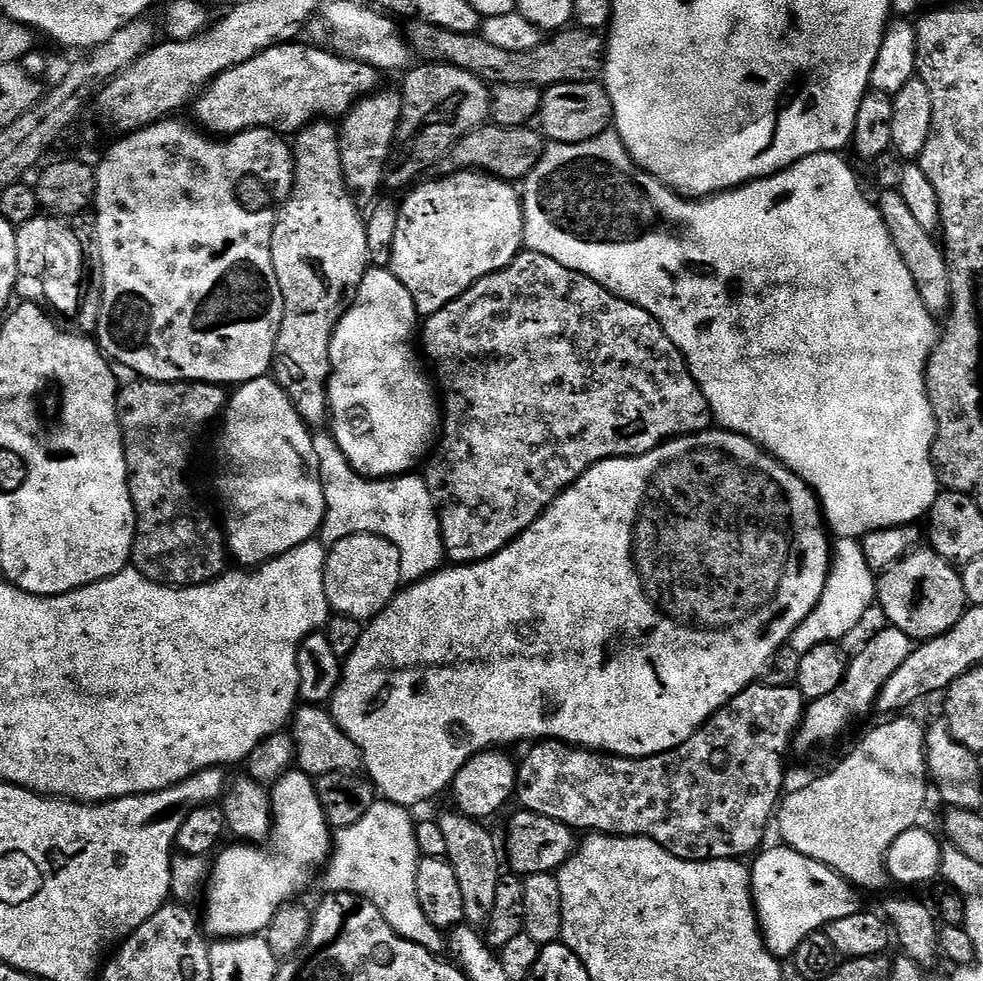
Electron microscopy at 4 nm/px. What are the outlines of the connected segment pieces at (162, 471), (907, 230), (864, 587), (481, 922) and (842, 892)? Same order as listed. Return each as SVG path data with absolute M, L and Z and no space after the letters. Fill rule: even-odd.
M138 378L133 384L123 385L116 393L116 416L120 419L120 433L124 436L124 453L126 454L126 466L128 467L128 485L130 486L130 498L134 502L134 510L136 511L136 537L132 543L132 558L131 563L138 569L146 579L153 580L156 584L170 584L174 588L193 588L196 584L206 584L209 580L216 580L219 576L224 575L225 572L229 571L230 568L230 553L228 551L228 545L224 539L224 529L218 523L217 517L216 520L208 512L200 512L200 508L196 504L192 504L192 500L188 497L188 484L184 481L184 471L188 468L188 463L192 460L192 447L196 444L196 439L204 432L204 427L207 424L212 424L221 419L222 413L225 408L228 406L229 393L225 391L223 387L219 384L207 384L206 382L198 382L197 380L179 380L171 384L170 382L158 382L157 380L146 380L143 378Z
M884 190L878 207L898 254L902 254L902 262L906 262L906 270L910 270L910 278L914 278L914 286L918 286L926 310L934 314L947 313L952 307L952 294L948 259L941 241L933 233L922 230L922 225L914 219L898 190Z
M841 536L835 541L834 551L832 553L832 568L828 572L828 581L822 592L822 598L818 602L818 606L814 606L814 610L802 622L802 626L798 626L794 630L790 646L800 653L806 653L814 650L814 646L822 646L823 644L834 644L843 641L843 636L848 636L860 623L864 620L864 615L877 603L876 598L876 581L877 573L873 572L868 565L868 559L864 553L864 545L855 536Z
M450 810L438 816L442 834L446 838L446 857L458 878L462 890L462 908L464 919L469 925L484 926L494 909L494 898L497 897L499 880L502 875L502 848L479 819L464 816L457 810Z
M765 847L751 861L750 871L752 902L756 906L756 919L760 921L760 933L768 949L777 958L785 958L795 954L810 934L827 929L828 924L838 922L838 918L858 914L862 910L862 892L830 866L806 858L806 854L798 854L793 848L779 847Z

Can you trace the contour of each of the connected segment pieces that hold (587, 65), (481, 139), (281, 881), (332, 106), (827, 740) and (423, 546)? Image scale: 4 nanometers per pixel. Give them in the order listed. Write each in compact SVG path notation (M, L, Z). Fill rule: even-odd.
M409 24L412 25L406 28L406 39L408 47L417 57L424 56L420 58L466 70L489 86L513 84L543 90L556 84L595 81L604 71L605 37L589 28L569 26L545 39L543 44L534 46L534 50L526 50L526 54L517 54L511 50L501 50L491 42L483 40L479 34L454 34L454 30L446 30L433 24Z
M485 122L470 134L466 134L448 151L442 160L443 171L451 174L475 170L497 176L499 180L520 182L532 173L545 147L545 137L535 127L500 126L493 122Z
M289 770L271 785L270 795L272 798L272 834L270 839L257 846L247 842L233 843L233 848L225 847L223 851L215 857L211 873L208 877L206 891L202 897L204 912L202 911L202 927L209 937L212 938L243 938L245 936L259 936L267 933L268 927L272 925L273 920L280 915L285 906L291 905L295 896L300 896L312 884L312 871L323 869L327 865L334 847L334 832L328 823L326 814L322 810L322 802L316 793L316 781L313 777L308 776L305 772L299 770Z
M308 42L300 43L279 44L277 48L250 58L250 62L242 62L217 76L194 101L196 116L200 119L199 127L220 138L235 136L237 132L249 132L251 128L270 128L277 134L295 134L317 118L344 117L356 101L371 96L381 87L382 73L374 66L348 60Z
M884 626L857 656L853 655L849 659L848 669L838 690L830 690L826 698L813 700L805 707L804 720L796 731L795 751L812 752L815 748L824 748L827 744L834 743L855 720L862 719L870 710L872 712L877 707L880 691L898 666L910 657L913 647L914 641L902 634L902 630Z
M317 431L312 437L314 454L318 454L318 470L324 487L326 510L324 525L320 527L318 539L321 544L331 546L342 542L342 538L350 538L359 532L374 534L394 542L398 546L398 554L402 558L402 581L415 582L424 580L433 572L439 572L445 563L444 543L440 533L440 514L436 510L436 502L428 489L427 479L416 477L416 474L405 474L395 478L369 478L354 471L350 462L336 445L336 440L327 431Z

